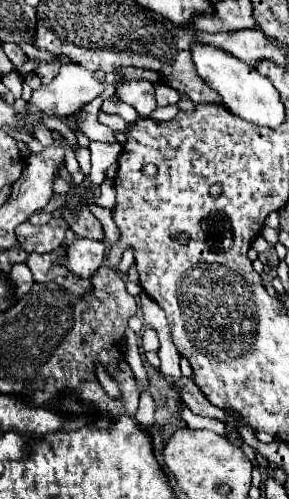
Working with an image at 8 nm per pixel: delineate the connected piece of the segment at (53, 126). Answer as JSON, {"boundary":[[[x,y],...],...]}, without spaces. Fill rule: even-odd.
{"boundary":[[[43,115],[43,123],[49,130],[57,130],[64,136],[65,139],[68,140],[70,145],[75,145],[77,143],[77,138],[75,134],[65,125],[65,123],[59,118],[49,117],[47,115]]]}

